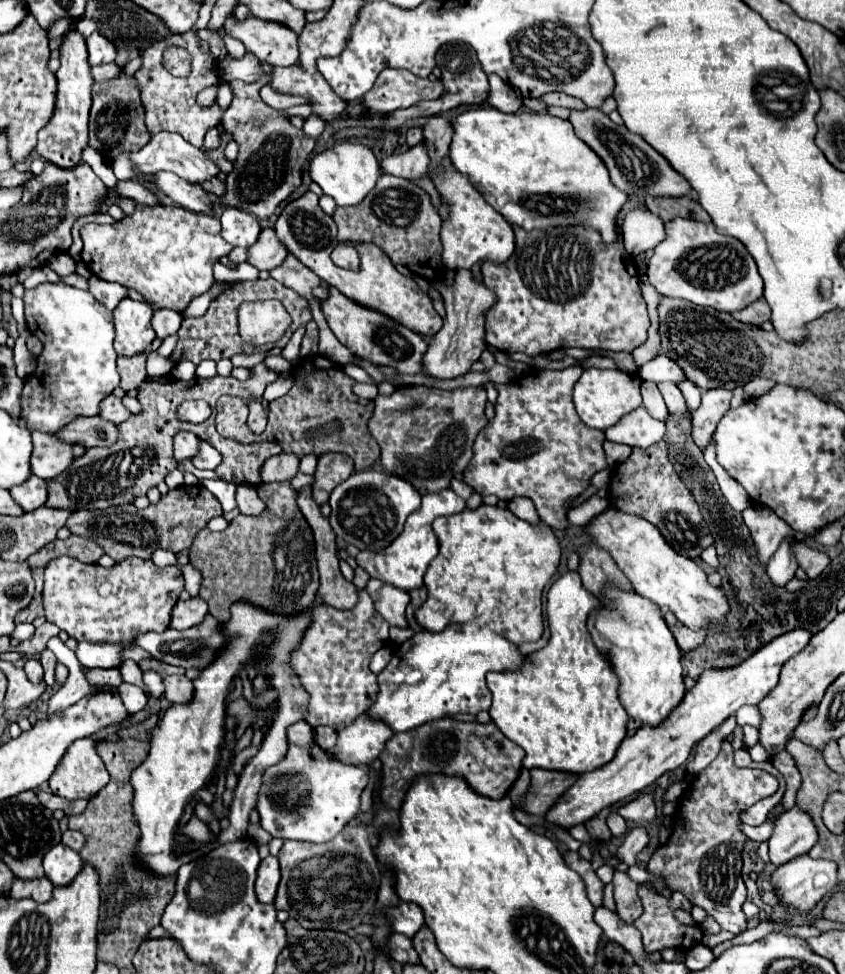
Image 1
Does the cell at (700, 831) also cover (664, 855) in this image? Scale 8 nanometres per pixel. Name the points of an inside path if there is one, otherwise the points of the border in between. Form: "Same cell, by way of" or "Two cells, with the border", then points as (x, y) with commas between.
Same cell, by way of (683, 838)

